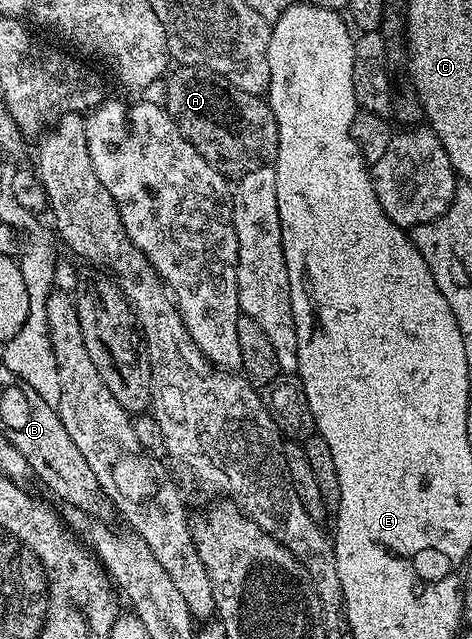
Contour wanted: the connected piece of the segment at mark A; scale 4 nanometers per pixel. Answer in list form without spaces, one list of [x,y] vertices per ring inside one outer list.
[[[178,65],[176,69],[168,75],[170,78],[165,86],[163,105],[165,111],[171,116],[171,120],[179,128],[179,132],[183,132],[183,136],[192,144],[195,152],[199,152],[199,156],[207,160],[207,164],[211,164],[226,178],[236,180],[247,172],[255,172],[255,168],[270,165],[277,159],[279,144],[277,125],[269,103],[264,97],[243,92],[238,86],[230,84],[227,79],[203,69],[202,66]]]

